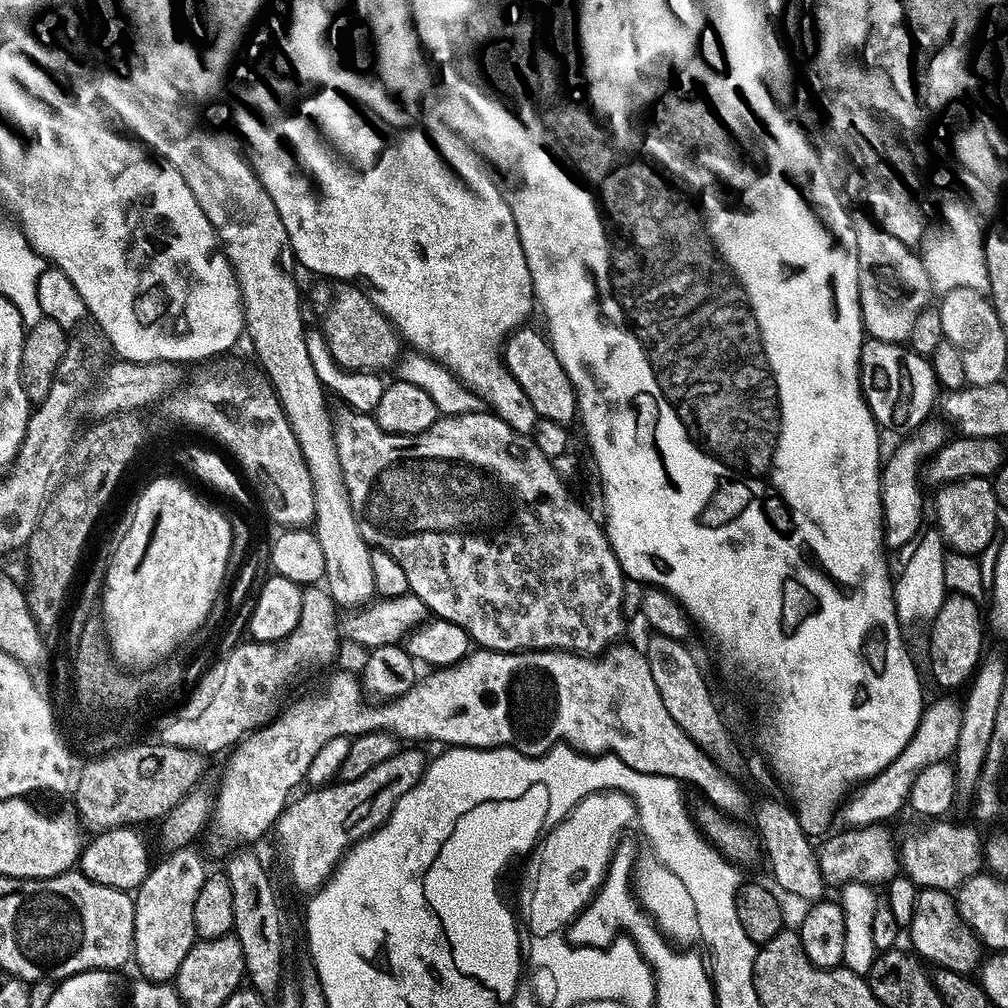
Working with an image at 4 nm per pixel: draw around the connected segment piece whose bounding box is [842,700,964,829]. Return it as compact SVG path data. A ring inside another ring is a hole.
M936 700L933 704L931 701L925 707L924 717L910 746L906 746L906 750L885 772L868 783L859 785L847 797L842 808L844 820L848 823L845 825L849 829L880 826L888 822L884 820L894 819L903 808L907 809L914 782L918 782L918 774L922 774L922 770L930 770L930 766L951 761L955 757L961 737L963 712L960 700Z

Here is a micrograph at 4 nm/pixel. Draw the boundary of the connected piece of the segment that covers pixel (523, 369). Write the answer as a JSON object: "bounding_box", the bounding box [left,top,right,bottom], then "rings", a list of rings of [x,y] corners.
{"bounding_box":[503,326,580,429],"rings":[[[525,326],[508,337],[503,354],[512,377],[518,386],[522,386],[522,390],[526,390],[526,398],[530,398],[541,420],[558,422],[563,428],[571,429],[580,415],[580,403],[570,382],[570,374],[566,374],[562,362],[558,362],[558,354],[552,349],[547,335],[543,331],[535,332],[532,326]]]}

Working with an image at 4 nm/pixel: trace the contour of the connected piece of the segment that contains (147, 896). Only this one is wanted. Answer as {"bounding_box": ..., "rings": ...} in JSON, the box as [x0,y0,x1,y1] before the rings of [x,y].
{"bounding_box":[134,847,210,984],"rings":[[[191,847],[167,853],[165,860],[149,871],[144,885],[135,893],[134,964],[140,967],[139,975],[145,980],[158,984],[175,981],[184,970],[187,955],[198,943],[195,903],[209,880],[210,870],[196,851]]]}

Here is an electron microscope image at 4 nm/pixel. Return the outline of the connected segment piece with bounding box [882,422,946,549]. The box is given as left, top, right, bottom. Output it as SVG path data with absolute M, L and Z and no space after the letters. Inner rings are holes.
M928 422L923 427L917 429L912 435L909 435L904 445L893 454L887 457L886 463L882 468L882 483L884 486L884 542L889 549L904 548L915 545L920 540L924 524L924 496L920 493L920 478L922 482L922 473L925 471L926 465L932 460L934 455L944 447L946 437L944 437L943 423L934 424Z

